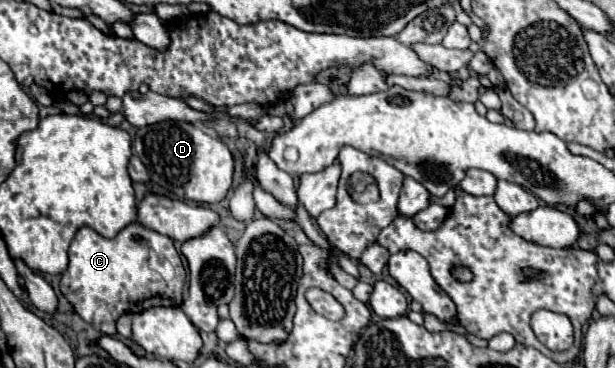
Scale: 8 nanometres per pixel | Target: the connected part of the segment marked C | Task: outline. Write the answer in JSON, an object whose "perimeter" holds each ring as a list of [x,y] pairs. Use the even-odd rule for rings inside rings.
{"perimeter":[[[140,222],[128,224],[114,238],[104,238],[90,226],[84,226],[76,232],[68,258],[70,264],[62,274],[60,290],[74,310],[102,334],[114,334],[116,320],[124,312],[142,312],[152,306],[178,306],[182,302],[186,272],[174,240],[142,226]],[[150,250],[172,264],[176,272],[172,280],[164,280],[158,270],[150,268]]]}

